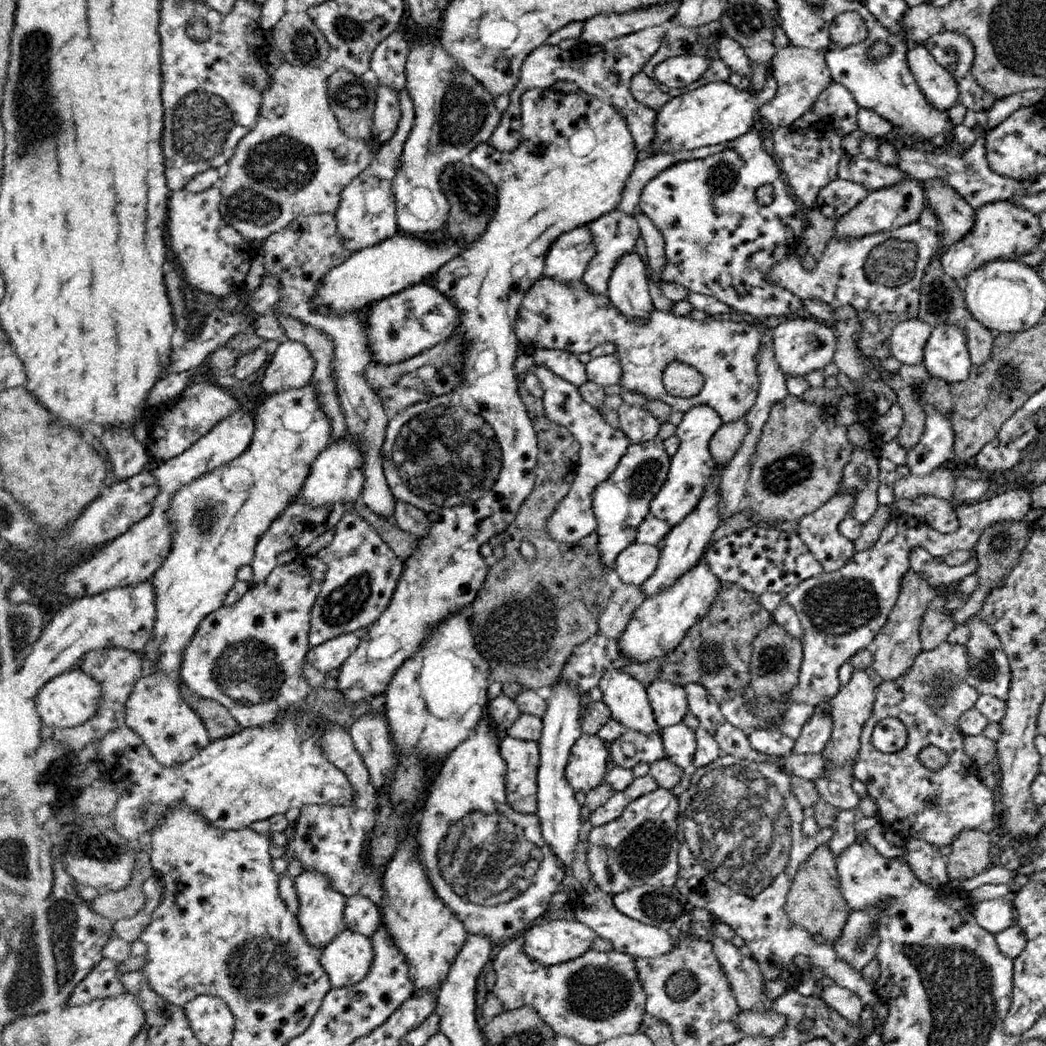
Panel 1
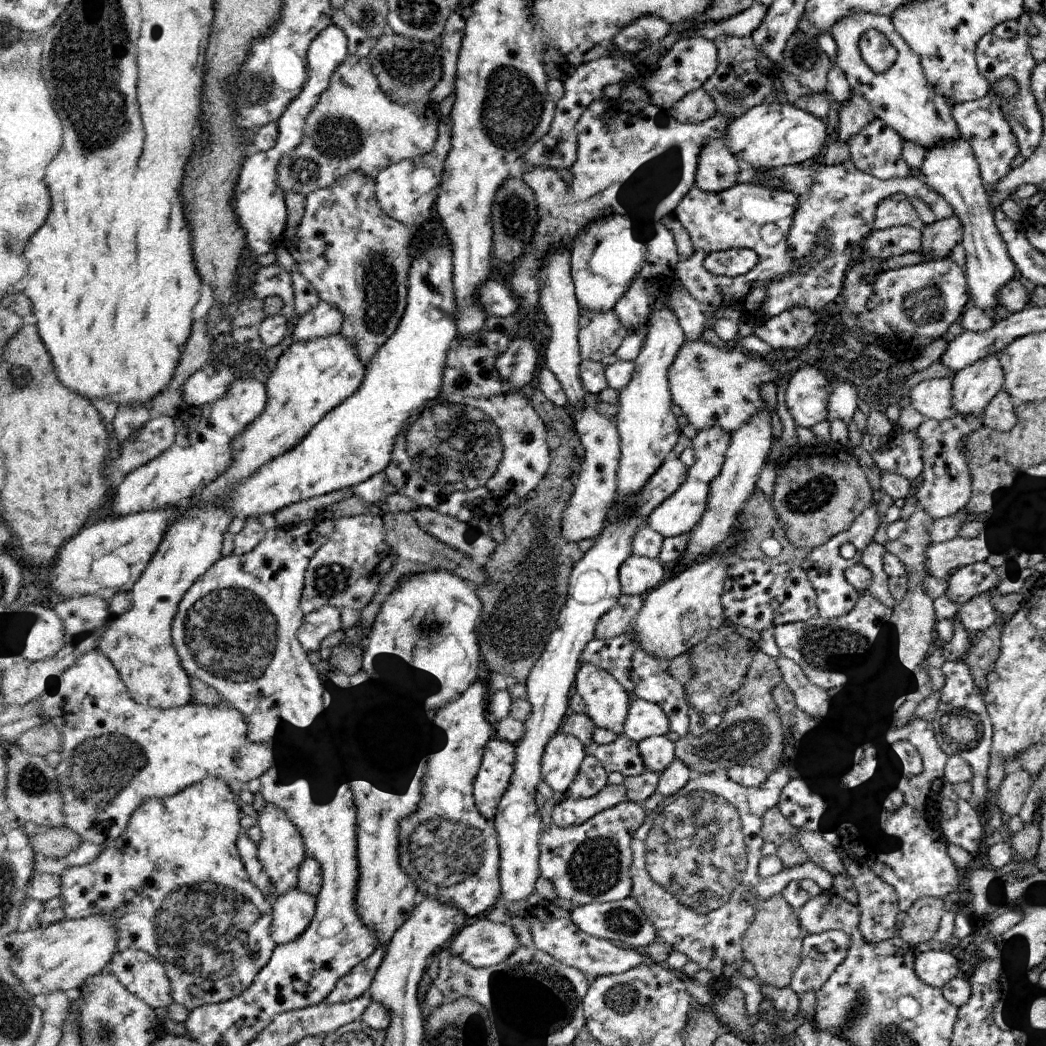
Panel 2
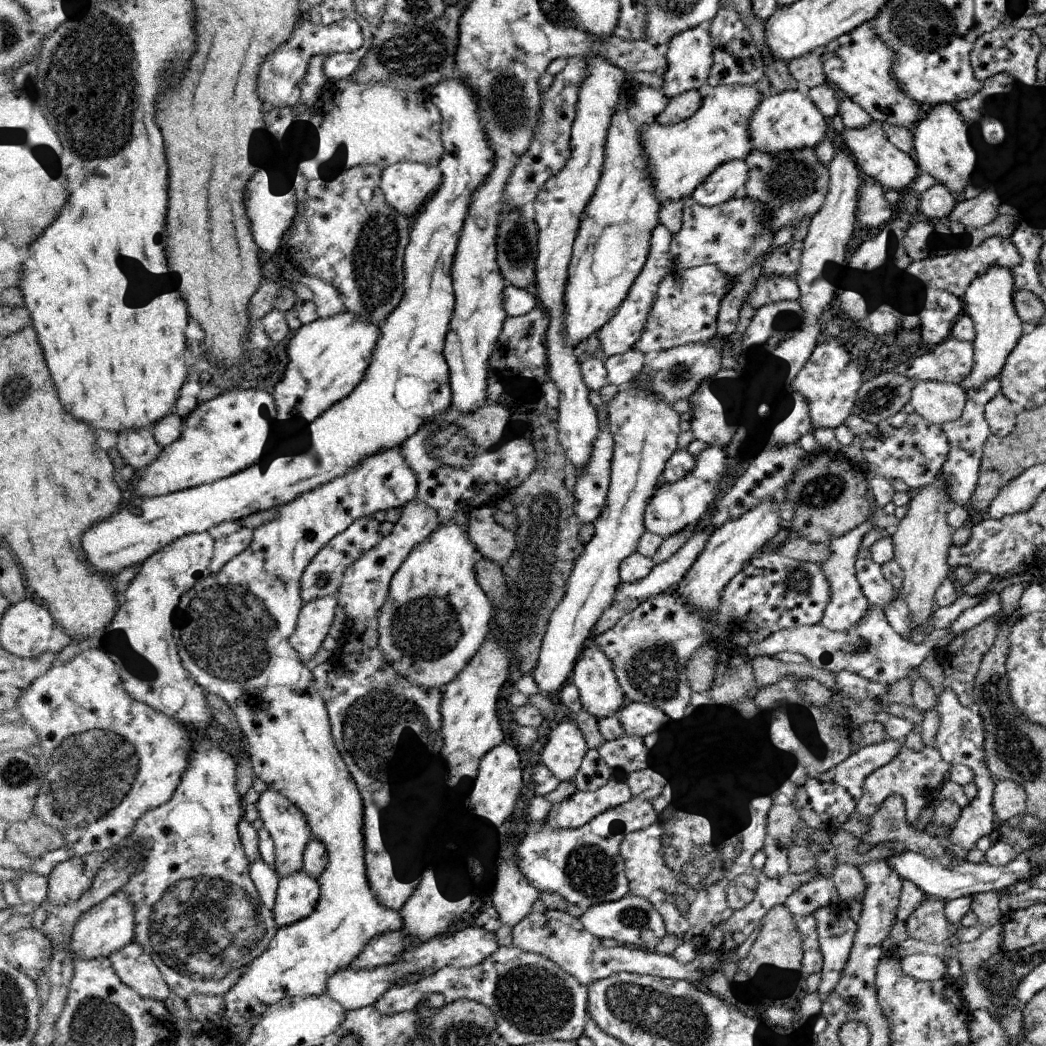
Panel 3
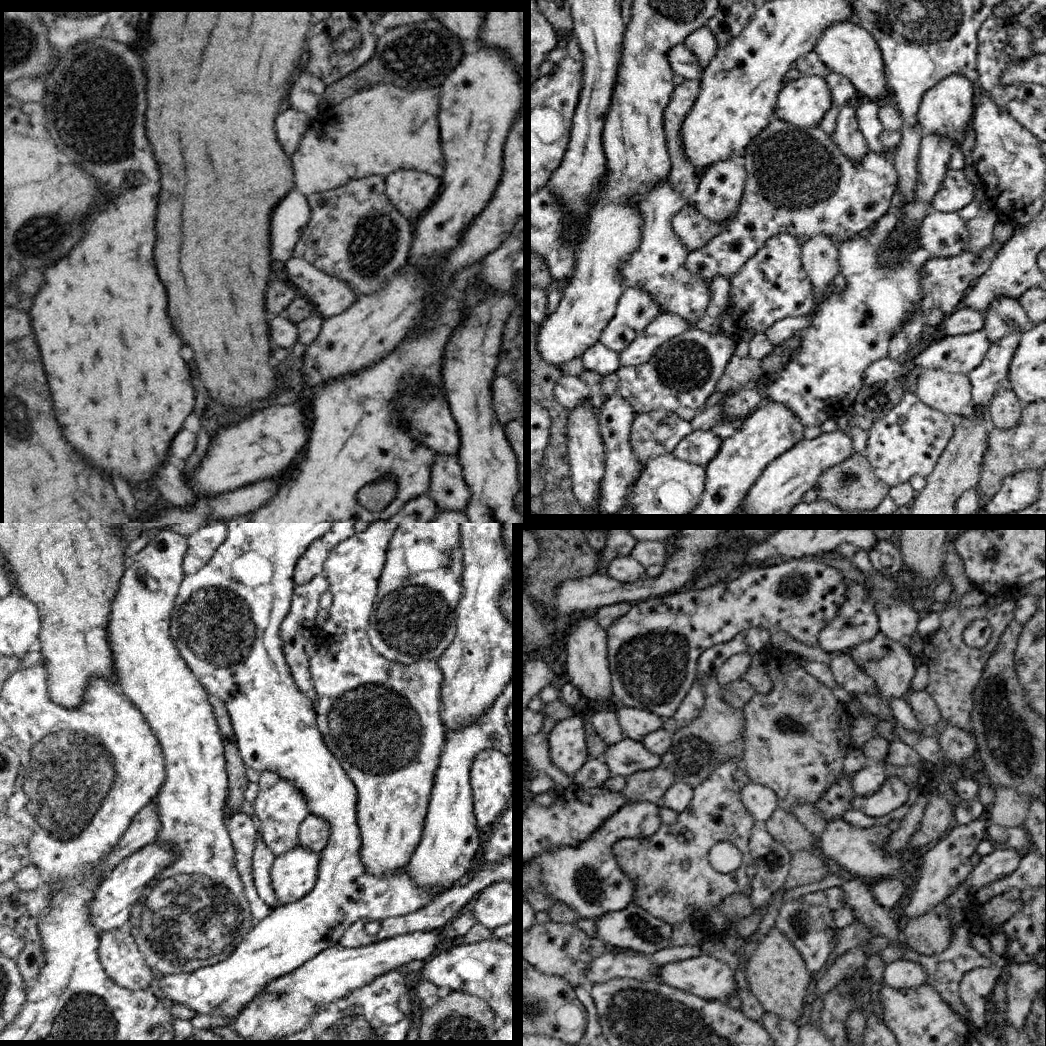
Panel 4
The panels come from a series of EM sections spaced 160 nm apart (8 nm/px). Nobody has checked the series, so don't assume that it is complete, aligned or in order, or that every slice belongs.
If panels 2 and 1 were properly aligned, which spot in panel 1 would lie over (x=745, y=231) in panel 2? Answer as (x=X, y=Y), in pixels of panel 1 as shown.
(x=705, y=205)

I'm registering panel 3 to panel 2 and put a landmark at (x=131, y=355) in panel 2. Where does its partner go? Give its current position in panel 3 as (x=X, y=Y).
(x=131, y=355)

